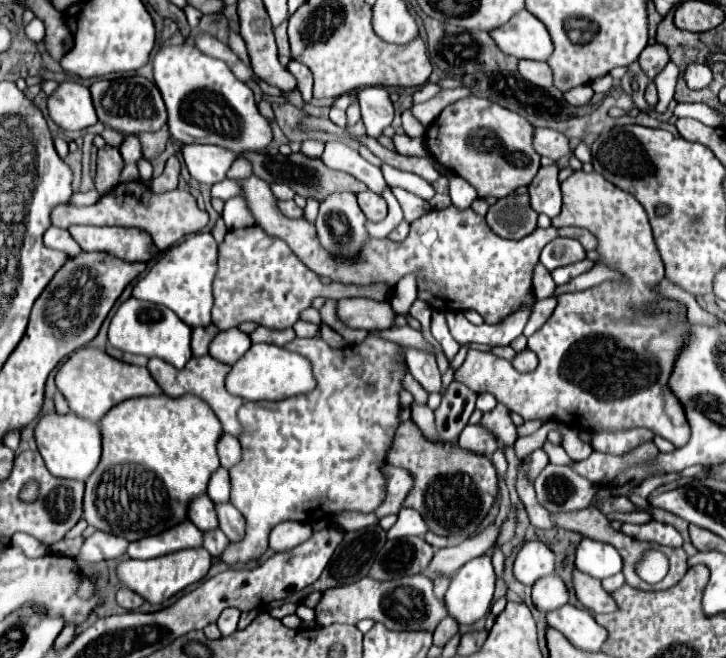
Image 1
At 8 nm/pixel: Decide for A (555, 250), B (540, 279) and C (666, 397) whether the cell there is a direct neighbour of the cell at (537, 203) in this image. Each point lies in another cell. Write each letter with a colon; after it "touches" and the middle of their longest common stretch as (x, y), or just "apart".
A: apart
B: apart
C: touches (561, 202)

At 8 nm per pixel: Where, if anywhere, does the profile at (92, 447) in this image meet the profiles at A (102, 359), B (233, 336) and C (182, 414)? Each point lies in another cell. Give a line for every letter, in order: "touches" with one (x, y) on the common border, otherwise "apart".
A: touches (83, 417)
B: apart
C: touches (100, 455)

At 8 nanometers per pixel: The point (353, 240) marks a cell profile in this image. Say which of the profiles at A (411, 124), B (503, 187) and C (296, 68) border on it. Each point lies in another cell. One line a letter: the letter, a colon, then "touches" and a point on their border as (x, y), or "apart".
A: apart
B: apart
C: apart

